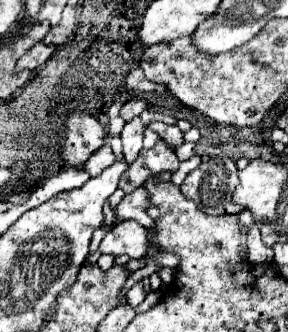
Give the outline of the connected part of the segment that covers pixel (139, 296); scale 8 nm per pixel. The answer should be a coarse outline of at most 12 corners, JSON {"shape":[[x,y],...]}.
{"shape":[[136,284],[126,294],[127,303],[133,308],[144,300],[142,284]]}

